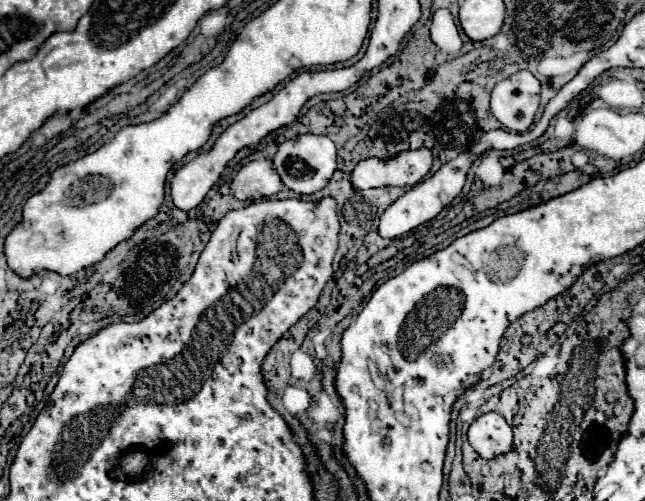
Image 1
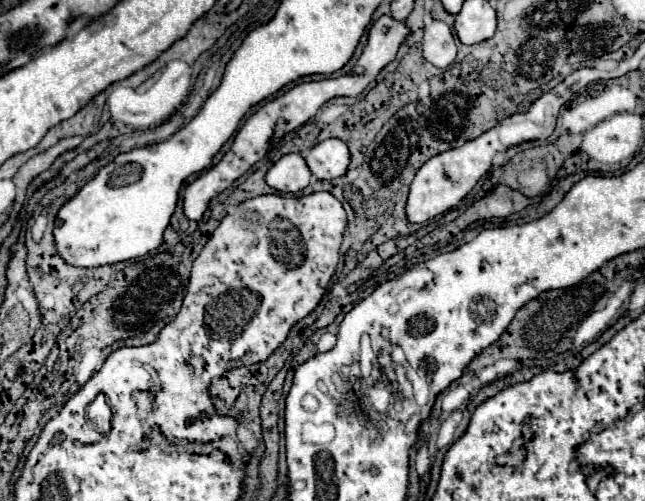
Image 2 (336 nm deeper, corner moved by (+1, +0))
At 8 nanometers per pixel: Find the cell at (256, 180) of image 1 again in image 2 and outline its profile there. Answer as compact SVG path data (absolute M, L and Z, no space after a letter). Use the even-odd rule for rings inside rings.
M300 154L282 156L266 174L268 186L284 194L300 192L310 184L310 178L312 178L312 172Z

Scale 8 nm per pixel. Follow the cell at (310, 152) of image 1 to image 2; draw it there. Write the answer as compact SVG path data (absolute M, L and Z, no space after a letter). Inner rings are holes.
M328 138L310 150L306 162L316 178L332 180L348 170L350 152L342 140Z

